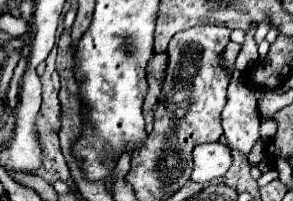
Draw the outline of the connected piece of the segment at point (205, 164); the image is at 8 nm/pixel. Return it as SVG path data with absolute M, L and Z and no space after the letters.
M203 143L193 149L193 173L191 181L209 183L219 179L231 167L231 149L223 143Z

